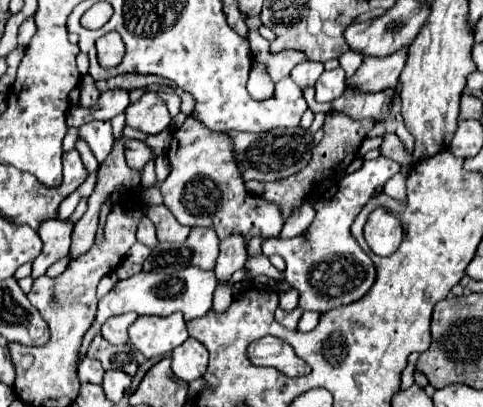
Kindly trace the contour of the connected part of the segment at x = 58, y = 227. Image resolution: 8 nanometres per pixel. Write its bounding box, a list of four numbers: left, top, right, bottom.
[31,219,73,279]

